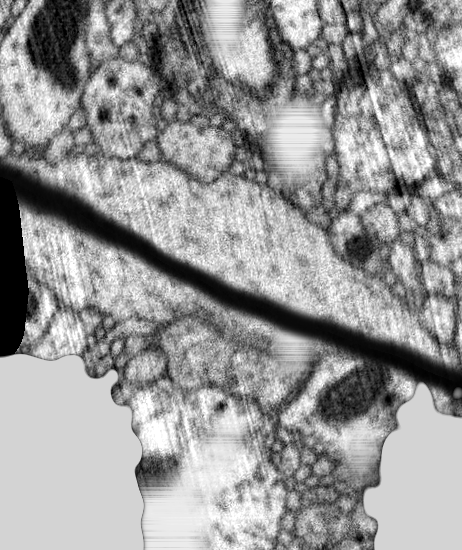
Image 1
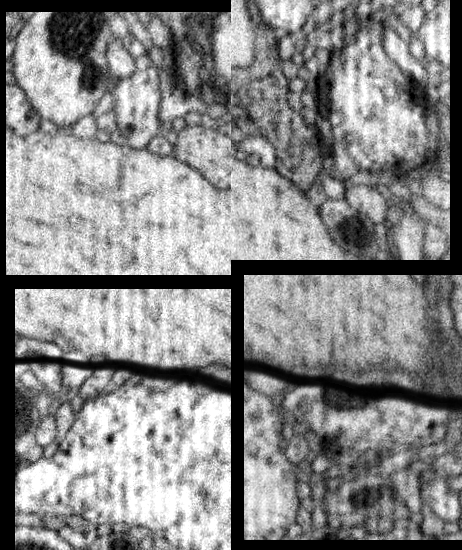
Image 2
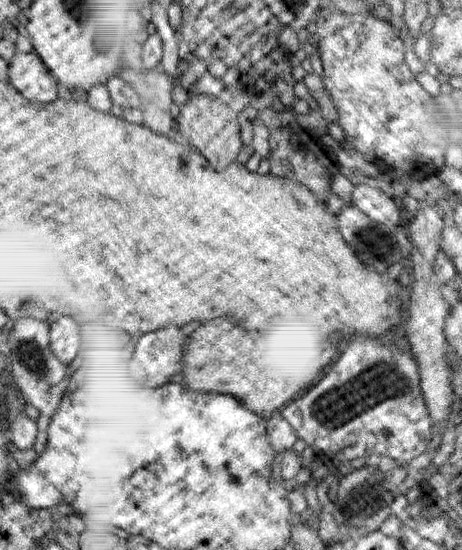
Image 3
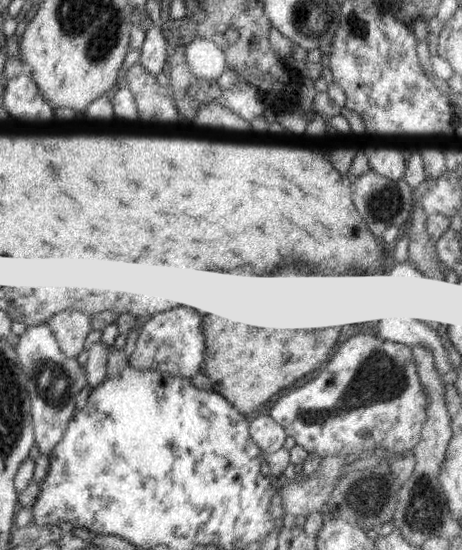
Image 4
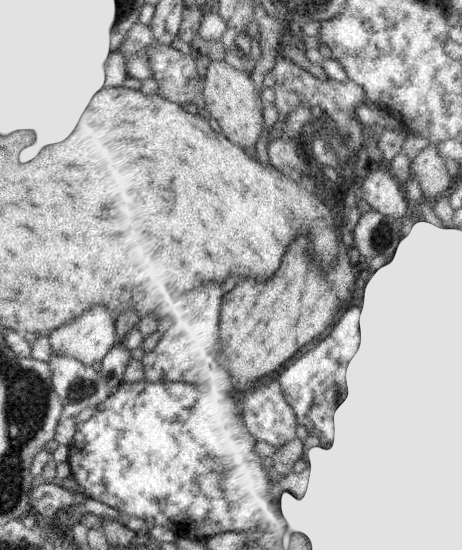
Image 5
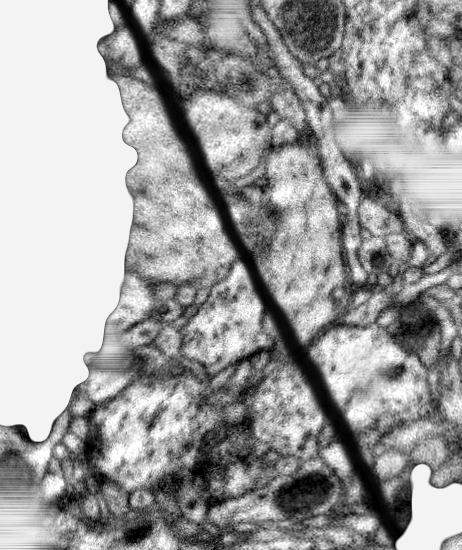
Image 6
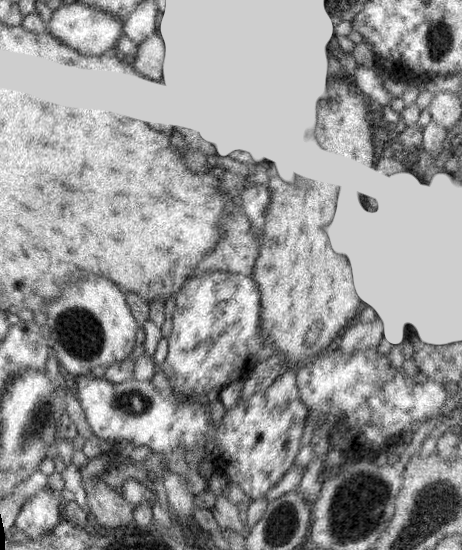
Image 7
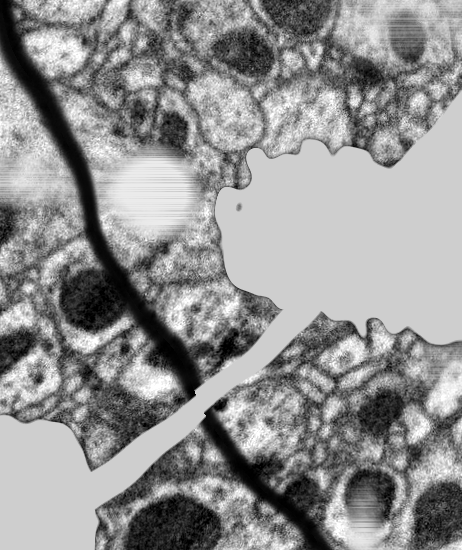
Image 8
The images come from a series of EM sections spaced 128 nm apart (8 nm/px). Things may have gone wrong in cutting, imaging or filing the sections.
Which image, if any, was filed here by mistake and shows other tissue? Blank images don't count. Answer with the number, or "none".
none

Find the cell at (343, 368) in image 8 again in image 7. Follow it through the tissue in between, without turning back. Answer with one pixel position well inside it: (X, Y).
(353, 339)

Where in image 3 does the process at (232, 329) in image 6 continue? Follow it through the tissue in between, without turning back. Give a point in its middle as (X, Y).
(158, 356)

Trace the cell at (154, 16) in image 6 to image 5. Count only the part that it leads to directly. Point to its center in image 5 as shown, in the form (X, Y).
(167, 22)

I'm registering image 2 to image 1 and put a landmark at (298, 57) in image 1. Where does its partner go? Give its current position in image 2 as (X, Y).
(286, 42)

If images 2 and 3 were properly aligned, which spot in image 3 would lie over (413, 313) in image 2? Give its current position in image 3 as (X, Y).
(404, 317)

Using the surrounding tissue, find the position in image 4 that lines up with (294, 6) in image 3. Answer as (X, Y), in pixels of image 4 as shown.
(307, 24)

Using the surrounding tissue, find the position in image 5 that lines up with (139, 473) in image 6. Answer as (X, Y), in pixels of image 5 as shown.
(140, 488)

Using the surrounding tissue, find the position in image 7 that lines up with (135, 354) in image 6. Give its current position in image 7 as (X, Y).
(118, 389)

